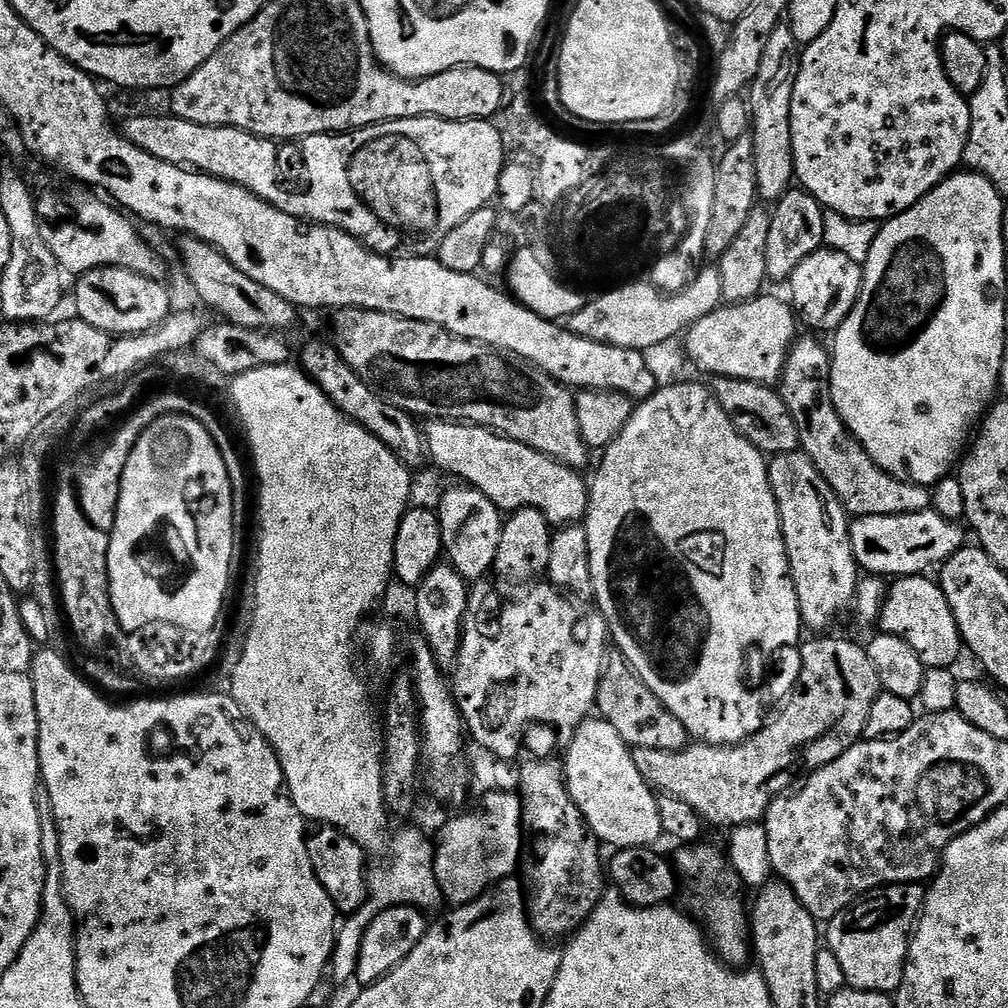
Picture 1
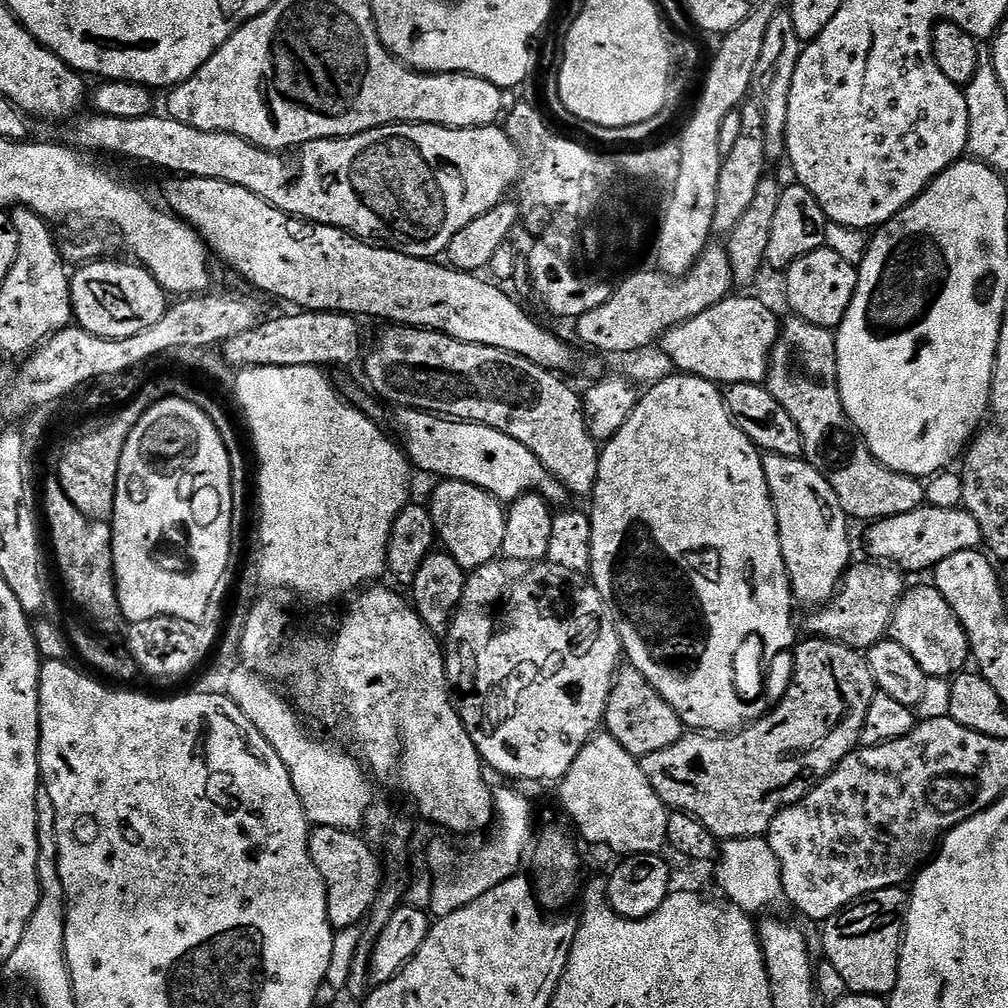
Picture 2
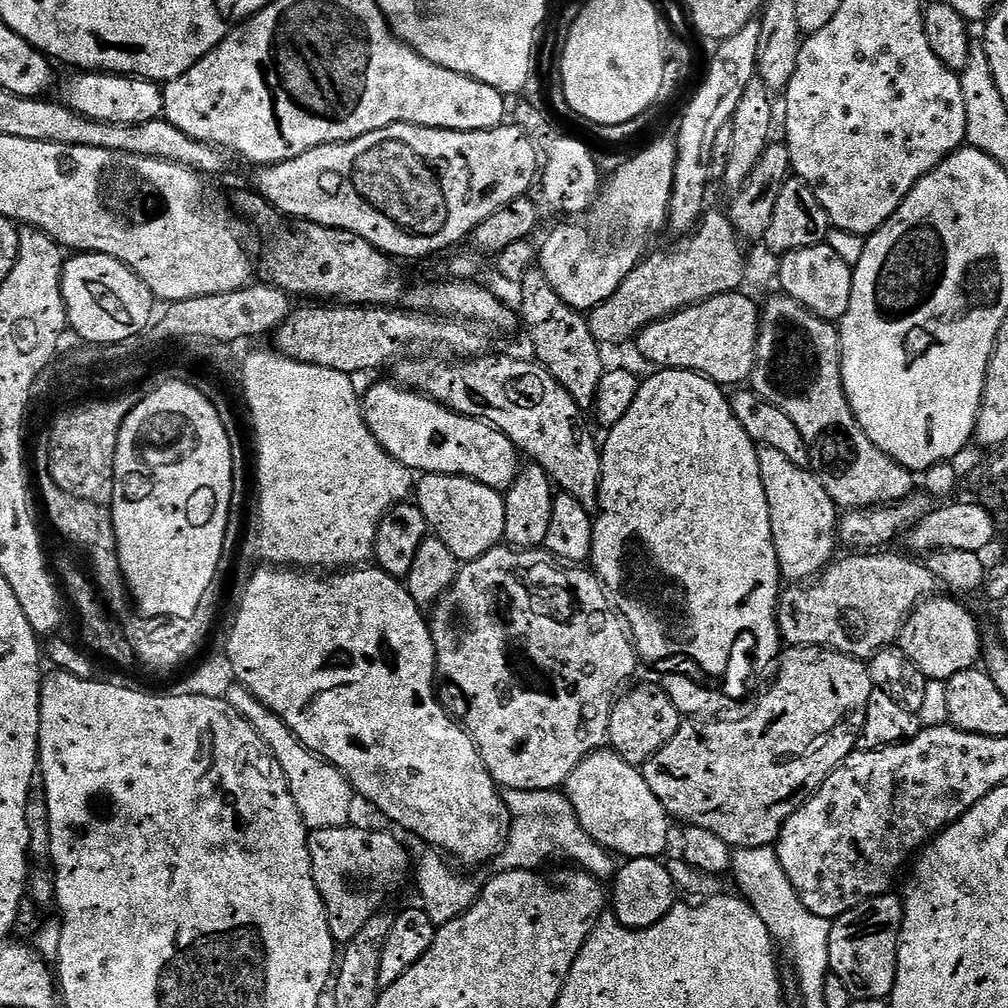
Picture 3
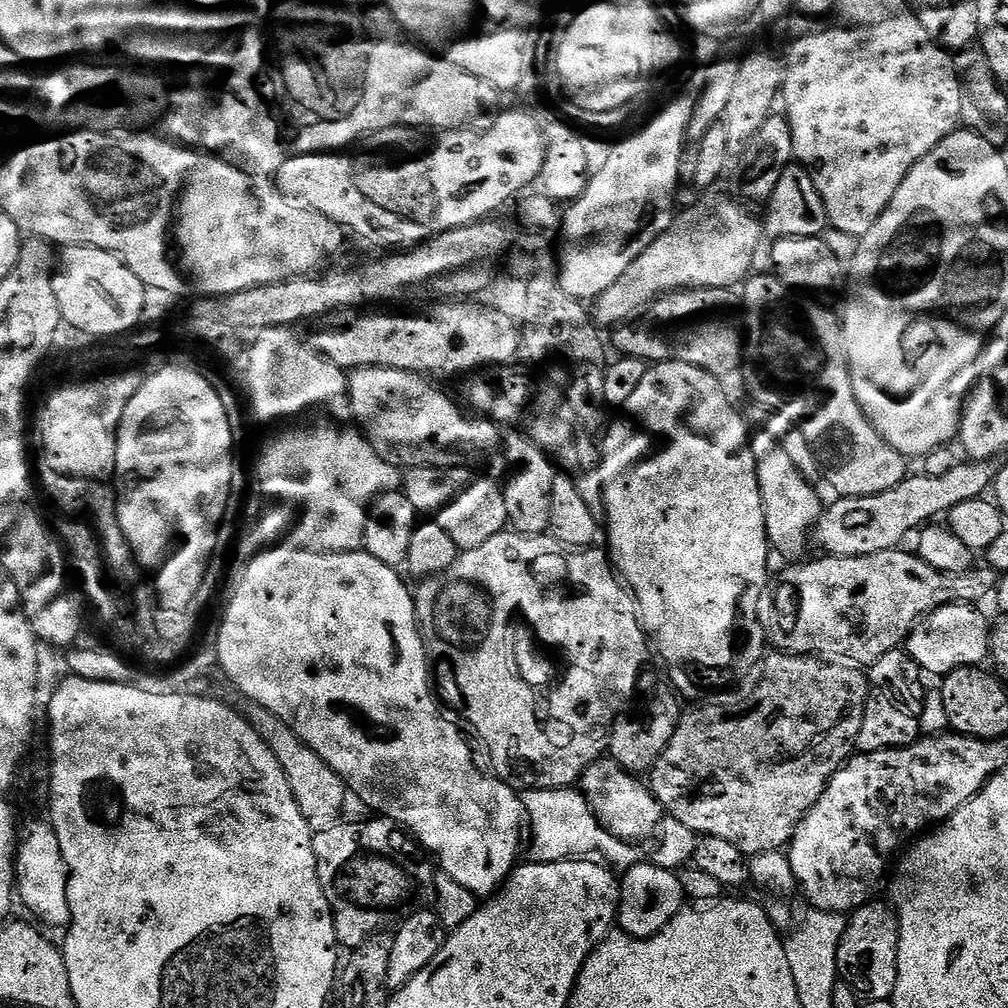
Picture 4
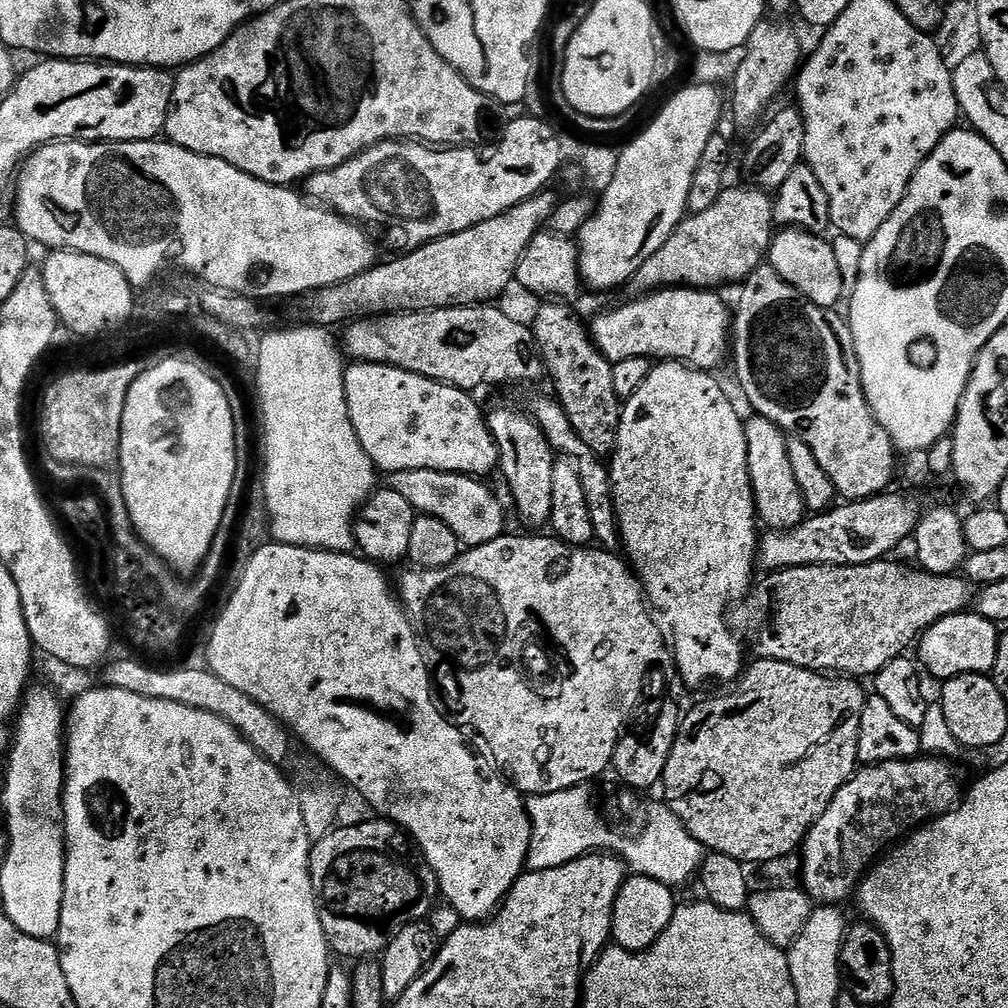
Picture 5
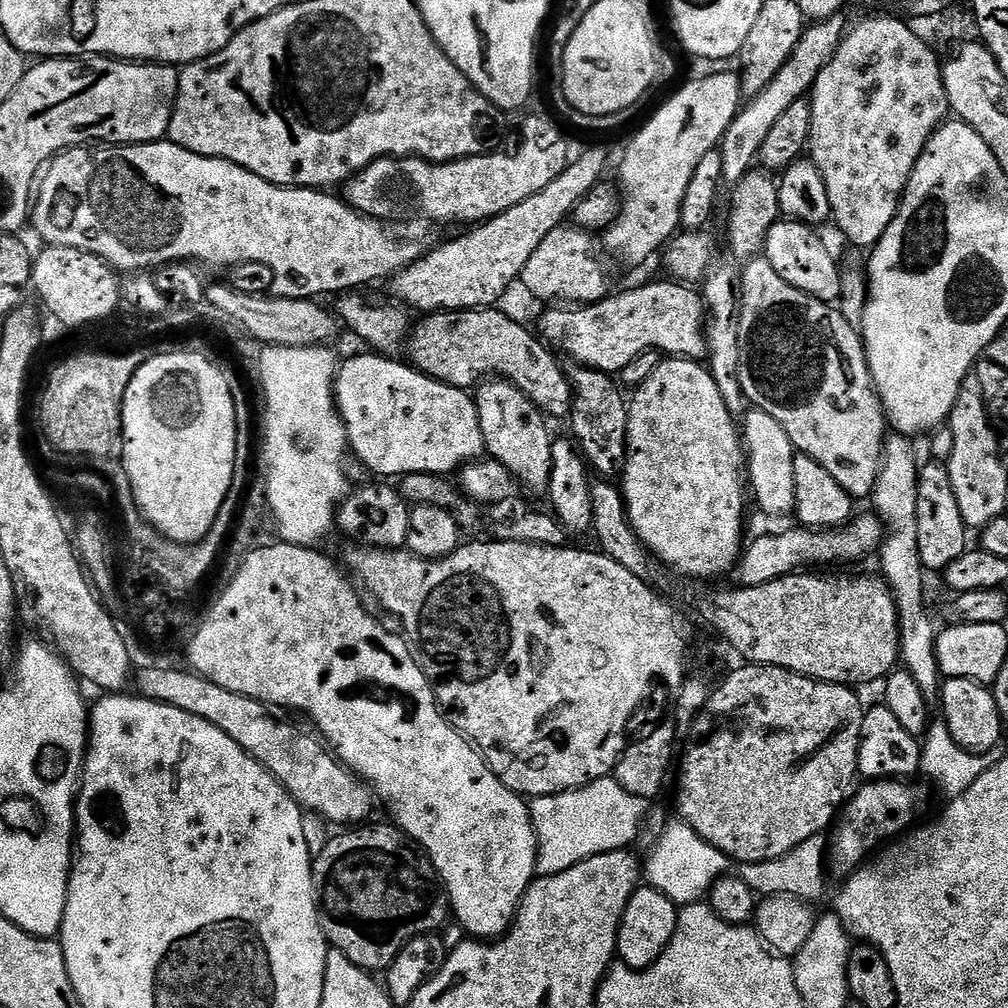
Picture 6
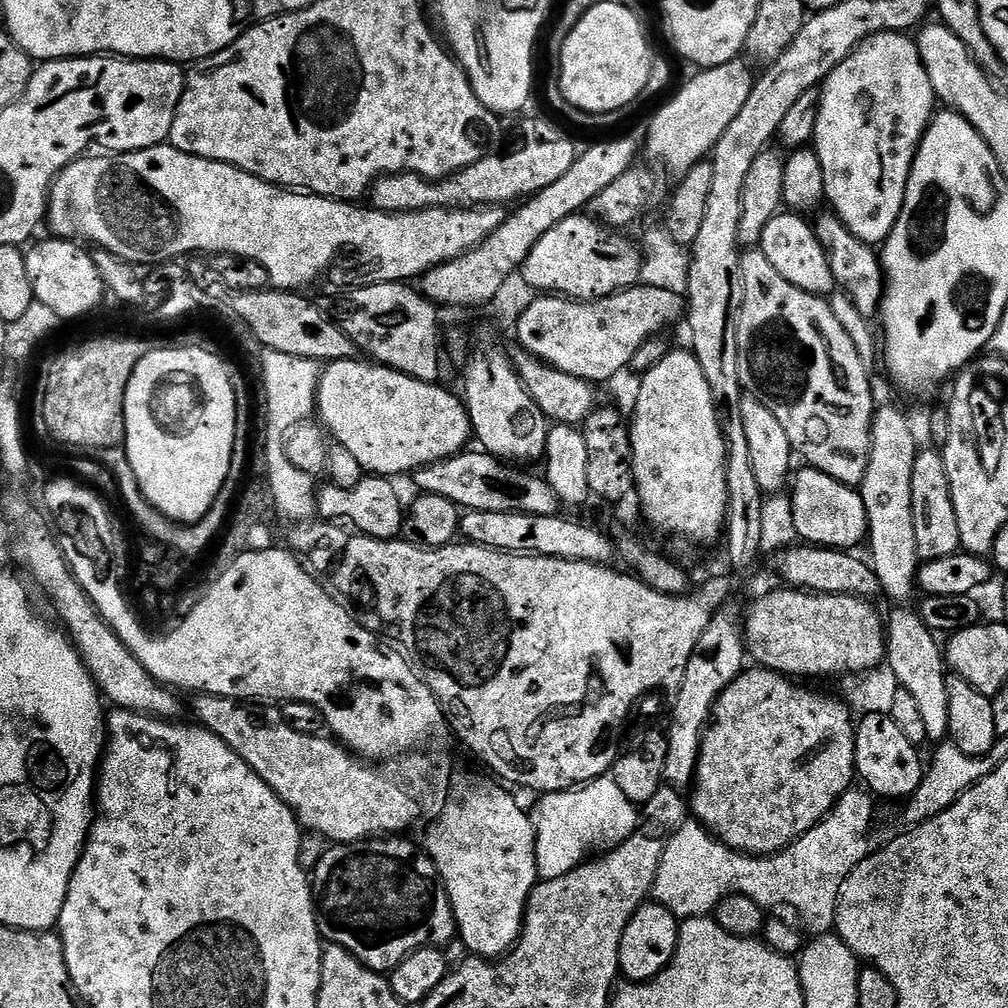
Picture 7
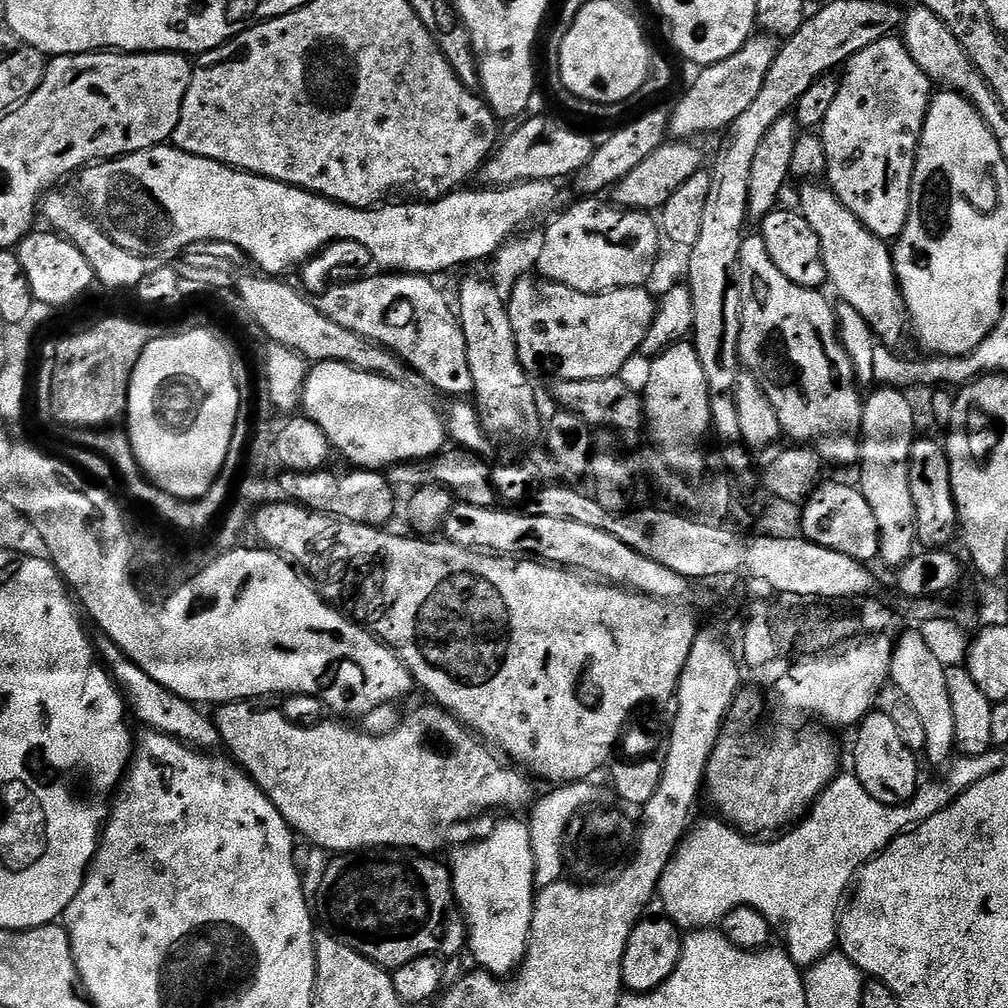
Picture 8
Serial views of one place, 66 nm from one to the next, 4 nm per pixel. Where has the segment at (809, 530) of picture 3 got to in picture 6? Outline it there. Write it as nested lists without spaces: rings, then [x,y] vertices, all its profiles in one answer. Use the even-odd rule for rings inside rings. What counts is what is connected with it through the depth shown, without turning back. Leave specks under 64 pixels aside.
[[[761,408],[745,411],[742,417],[742,448],[746,453],[746,480],[750,485],[750,496],[756,499],[756,504],[768,516],[784,516],[793,511],[796,506],[794,494],[794,458],[796,447],[790,442],[790,434],[782,430],[782,422],[778,418],[770,418]]]

